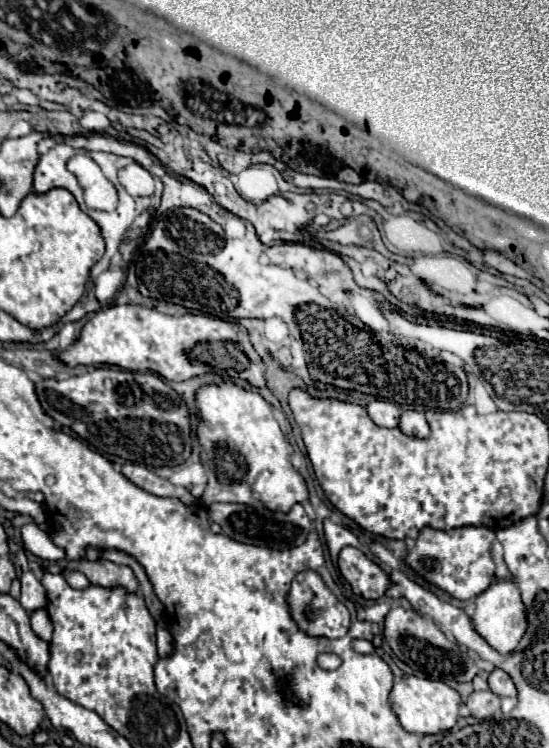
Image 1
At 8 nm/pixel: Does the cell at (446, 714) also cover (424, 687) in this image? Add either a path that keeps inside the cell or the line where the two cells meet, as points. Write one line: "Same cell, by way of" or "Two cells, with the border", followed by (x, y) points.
Same cell, by way of (424, 700)

